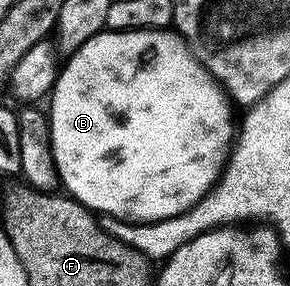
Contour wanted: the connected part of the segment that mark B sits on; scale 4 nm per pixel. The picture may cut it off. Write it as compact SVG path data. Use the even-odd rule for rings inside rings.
M106 29L95 37L91 37L79 50L72 52L66 59L69 60L67 60L66 63L64 60L63 66L60 68L57 76L57 81L53 84L52 92L47 99L47 104L49 103L49 111L47 110L47 118L49 121L49 149L53 153L53 161L55 163L55 169L57 170L60 186L64 188L72 198L76 199L78 203L82 203L84 207L88 207L90 211L100 213L102 216L110 215L116 219L125 219L129 223L157 223L160 219L170 219L176 215L183 214L185 211L190 211L190 209L213 188L214 183L220 178L225 168L225 164L229 158L229 152L235 142L235 119L233 123L233 115L229 112L227 107L229 103L225 93L221 91L218 86L215 86L213 77L198 63L197 58L189 52L189 48L181 36L169 29L164 31L110 31Z

